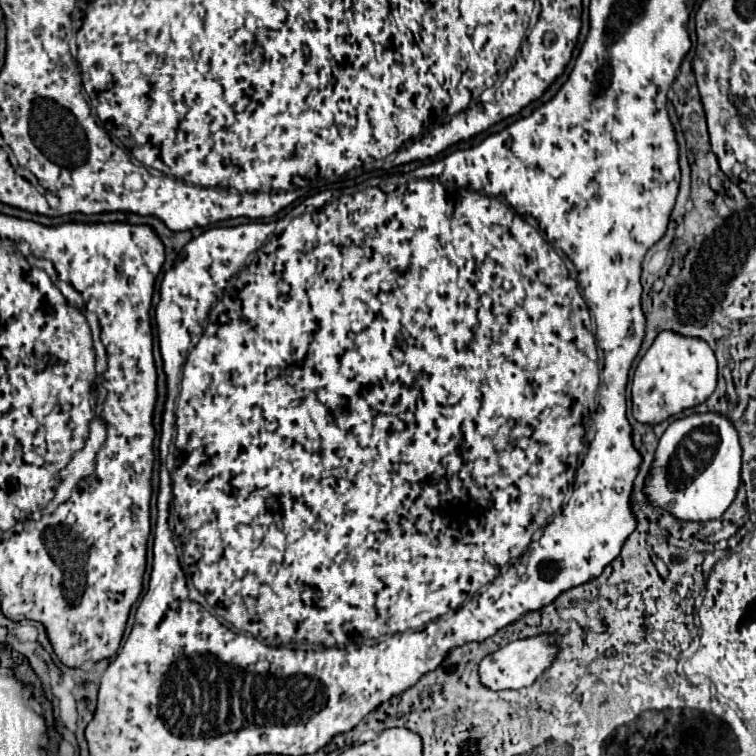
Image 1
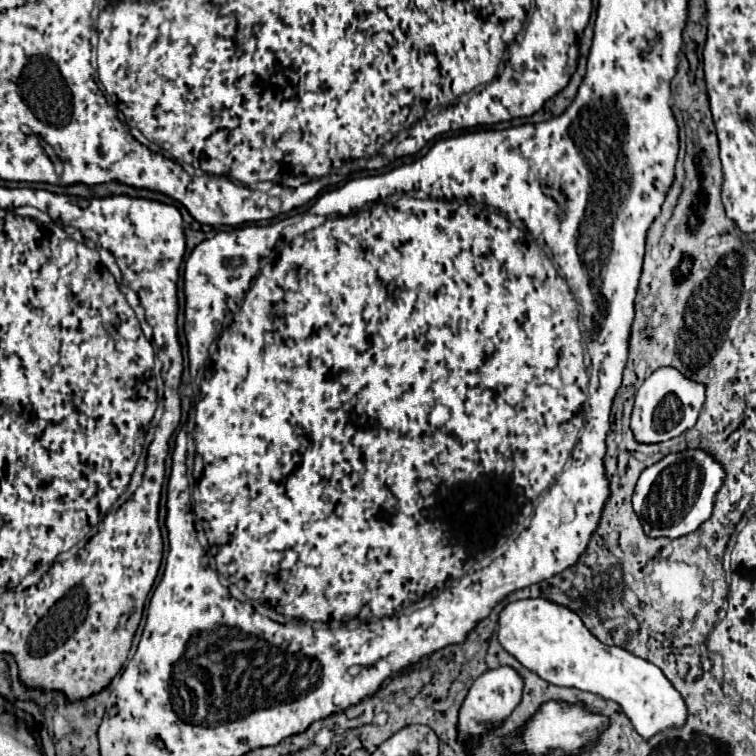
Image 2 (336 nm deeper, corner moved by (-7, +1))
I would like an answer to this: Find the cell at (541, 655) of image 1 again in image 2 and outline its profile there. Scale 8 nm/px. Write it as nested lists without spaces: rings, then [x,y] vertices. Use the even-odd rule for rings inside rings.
[[[499,666],[499,668],[483,672],[473,682],[473,686],[469,688],[469,692],[467,692],[467,696],[465,696],[463,704],[461,704],[461,710],[459,710],[457,742],[463,746],[463,750],[467,754],[477,750],[479,740],[483,736],[487,736],[489,732],[493,732],[495,728],[499,728],[511,716],[511,712],[521,702],[521,696],[523,696],[523,678],[511,666]]]

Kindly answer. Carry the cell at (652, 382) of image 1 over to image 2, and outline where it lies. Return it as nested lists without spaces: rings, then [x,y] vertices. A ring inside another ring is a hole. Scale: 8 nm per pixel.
[[[663,366],[655,370],[635,394],[635,406],[631,416],[631,430],[639,442],[655,444],[675,438],[695,426],[699,410],[705,402],[705,384],[683,376],[673,366]]]

